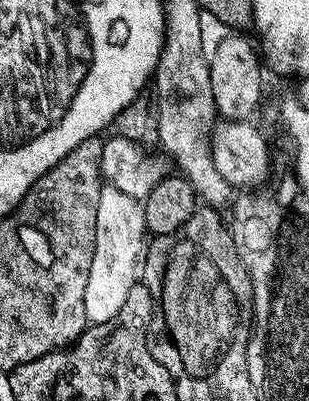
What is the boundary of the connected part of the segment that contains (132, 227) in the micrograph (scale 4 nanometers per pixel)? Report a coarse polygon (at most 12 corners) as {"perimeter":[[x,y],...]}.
{"perimeter":[[103,186],[84,293],[112,321],[140,275],[142,203]]}

